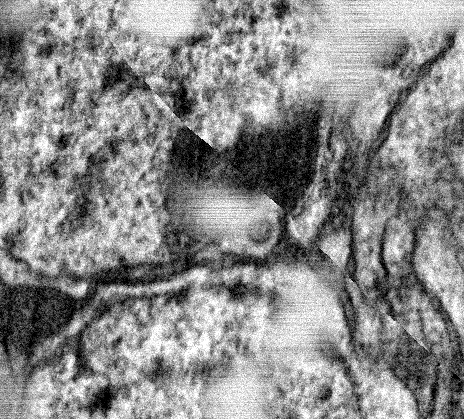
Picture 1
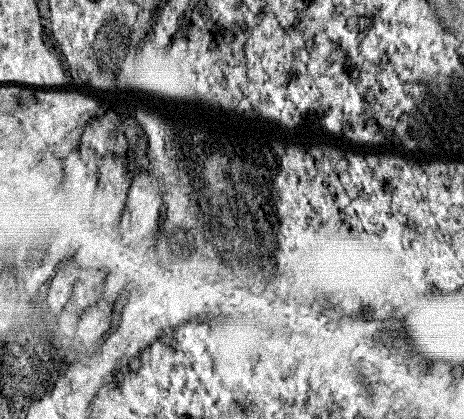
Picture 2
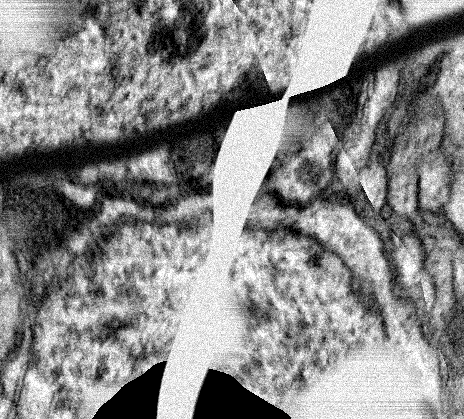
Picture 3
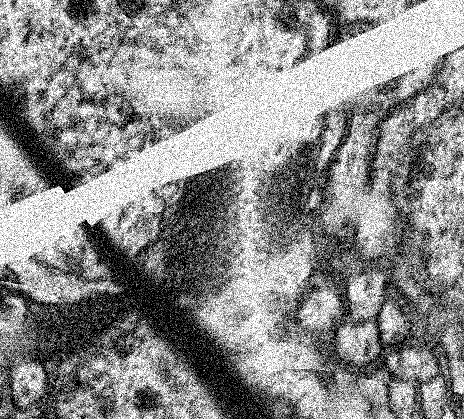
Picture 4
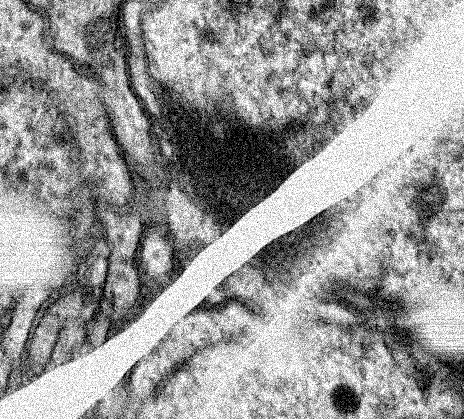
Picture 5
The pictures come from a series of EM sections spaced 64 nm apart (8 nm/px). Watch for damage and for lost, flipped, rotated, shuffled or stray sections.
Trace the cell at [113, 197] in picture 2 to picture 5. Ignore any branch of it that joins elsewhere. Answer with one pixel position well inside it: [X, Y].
[122, 284]

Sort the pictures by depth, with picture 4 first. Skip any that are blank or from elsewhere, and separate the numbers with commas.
4, 5, 1, 3, 2

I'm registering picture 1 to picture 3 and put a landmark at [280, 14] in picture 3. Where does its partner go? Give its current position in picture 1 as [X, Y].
[255, 48]

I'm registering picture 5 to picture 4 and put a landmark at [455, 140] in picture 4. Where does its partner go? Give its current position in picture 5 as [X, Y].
[33, 113]

